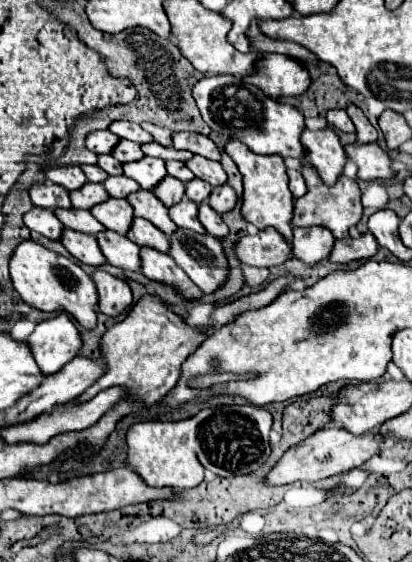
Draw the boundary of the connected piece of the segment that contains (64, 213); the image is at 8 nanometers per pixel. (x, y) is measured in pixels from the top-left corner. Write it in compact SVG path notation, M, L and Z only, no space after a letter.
M56 208L54 214L58 220L76 232L86 232L86 234L96 234L104 230L104 226L90 214L90 210L78 210L78 208Z

